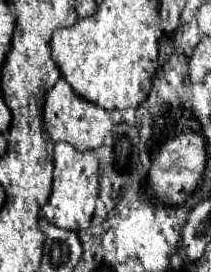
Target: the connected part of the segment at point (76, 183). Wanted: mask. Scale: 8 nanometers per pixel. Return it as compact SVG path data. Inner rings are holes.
M56 142L56 156L54 156L54 184L50 202L42 208L44 218L70 232L90 230L92 218L95 216L106 218L107 210L104 203L98 198L98 178L100 178L100 164L92 150L78 152L74 146L66 142Z

